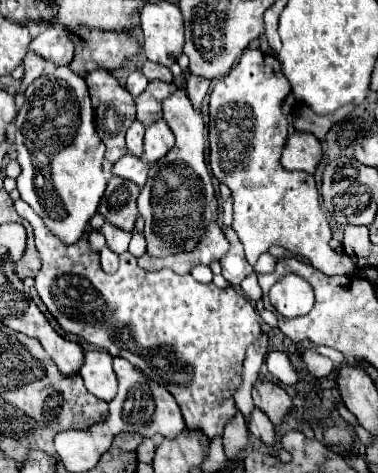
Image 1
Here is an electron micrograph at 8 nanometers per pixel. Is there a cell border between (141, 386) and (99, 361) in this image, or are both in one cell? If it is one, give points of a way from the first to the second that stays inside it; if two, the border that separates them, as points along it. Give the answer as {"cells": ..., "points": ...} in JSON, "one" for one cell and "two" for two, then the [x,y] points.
{"cells":"two","points":[[108,403],[110,403],[116,397],[119,386],[115,370],[113,369],[113,357]]}

